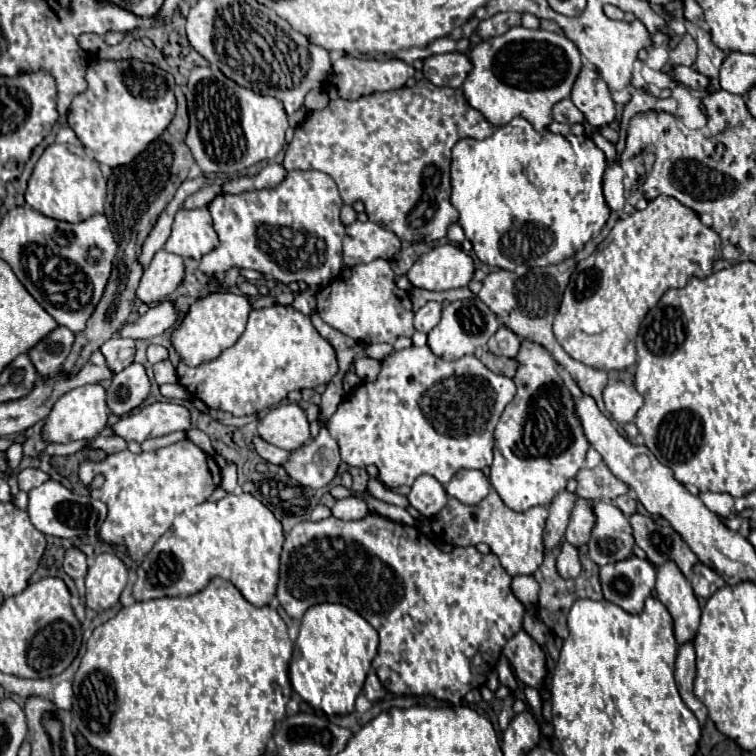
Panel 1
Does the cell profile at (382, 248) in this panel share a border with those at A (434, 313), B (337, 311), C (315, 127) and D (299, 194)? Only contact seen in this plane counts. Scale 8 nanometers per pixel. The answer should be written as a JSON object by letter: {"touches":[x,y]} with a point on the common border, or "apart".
{"A":"apart","B":{"touches":[369,262]},"C":{"touches":[387,229]},"D":{"touches":[341,245]}}

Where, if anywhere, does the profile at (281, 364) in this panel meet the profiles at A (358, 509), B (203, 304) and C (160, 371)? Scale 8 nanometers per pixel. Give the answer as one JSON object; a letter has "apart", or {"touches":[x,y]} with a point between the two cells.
{"A":"apart","B":{"touches":[223,350]},"C":{"touches":[176,375]}}

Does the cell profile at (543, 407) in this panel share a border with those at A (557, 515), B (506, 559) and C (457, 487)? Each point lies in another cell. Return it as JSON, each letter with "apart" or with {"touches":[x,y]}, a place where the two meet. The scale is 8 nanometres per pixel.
{"A":{"touches":[554,495]},"B":{"touches":[512,508]},"C":{"touches":[490,483]}}

